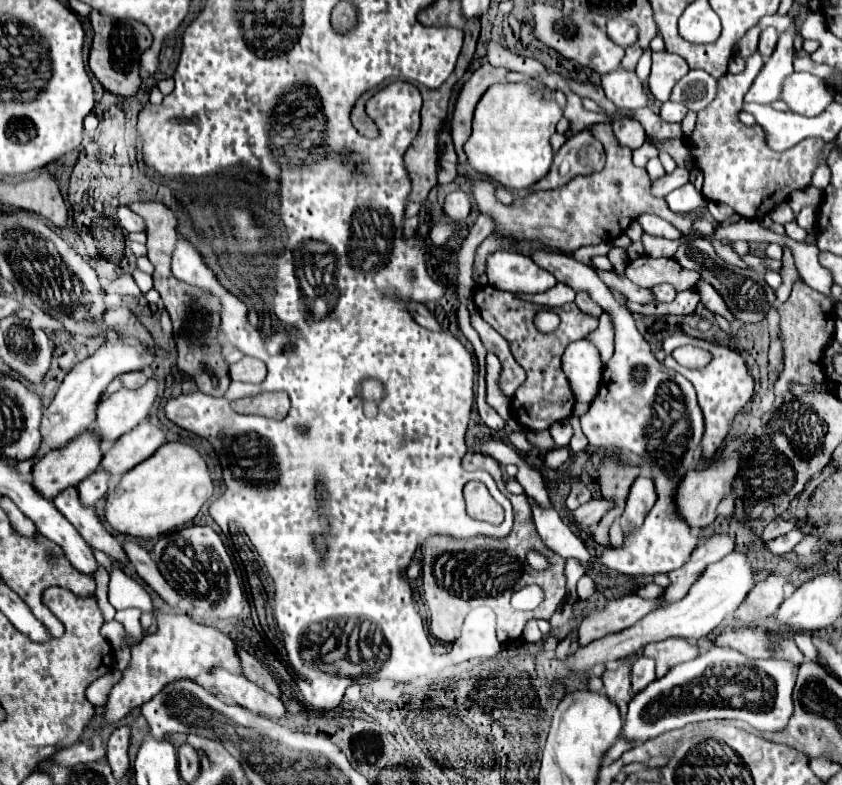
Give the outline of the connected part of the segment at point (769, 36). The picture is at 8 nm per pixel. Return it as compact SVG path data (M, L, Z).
M766 28L762 34L760 34L760 46L758 46L758 52L762 54L764 60L768 60L776 48L776 42L778 42L778 32L774 28Z

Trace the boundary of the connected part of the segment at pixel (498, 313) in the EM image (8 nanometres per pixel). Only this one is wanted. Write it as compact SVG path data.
M490 284L478 286L474 290L474 304L478 306L482 318L508 340L512 356L526 370L526 380L514 392L514 398L512 398L512 414L514 414L516 422L524 430L546 430L554 422L568 420L572 416L574 394L570 390L566 374L562 372L560 356L570 342L576 342L576 340L584 338L586 334L590 334L596 328L596 320L592 316L584 314L574 302L558 306L558 308L548 308L552 312L558 312L562 322L556 332L546 336L546 334L540 334L534 326L534 314L538 310L546 310L544 306L538 306L534 302L524 302L516 294L496 290Z

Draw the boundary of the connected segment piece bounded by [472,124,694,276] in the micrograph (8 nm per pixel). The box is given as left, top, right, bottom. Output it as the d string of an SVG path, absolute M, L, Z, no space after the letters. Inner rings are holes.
M592 124L590 132L604 144L606 150L606 166L600 172L588 176L576 176L566 186L558 186L558 190L532 192L520 200L514 200L510 206L500 204L494 198L494 186L484 180L472 180L472 192L482 214L488 214L496 230L478 246L474 256L474 272L482 276L486 272L486 258L498 246L498 240L516 240L516 242L540 242L552 250L572 254L574 250L600 242L614 242L626 228L642 214L658 214L660 218L674 224L682 234L692 232L690 214L676 214L668 208L664 198L654 198L650 194L650 176L644 168L636 168L632 164L632 150L618 146L610 124Z

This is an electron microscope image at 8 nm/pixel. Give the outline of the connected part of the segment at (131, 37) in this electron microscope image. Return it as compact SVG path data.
M96 10L88 14L88 20L94 30L94 42L90 48L90 70L106 90L120 96L136 94L142 82L138 74L138 58L152 44L150 30L136 20L116 20L110 16L102 16Z

